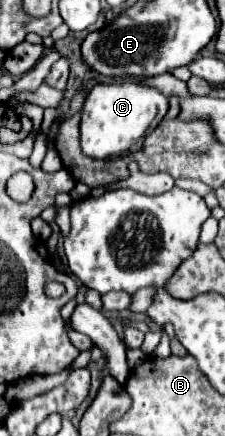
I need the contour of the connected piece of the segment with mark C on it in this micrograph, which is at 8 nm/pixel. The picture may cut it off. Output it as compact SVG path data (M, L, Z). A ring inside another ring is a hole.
M121 80L95 86L83 106L79 122L81 150L95 160L111 160L131 150L145 134L151 133L169 110L169 99L155 88L141 86L137 80Z

